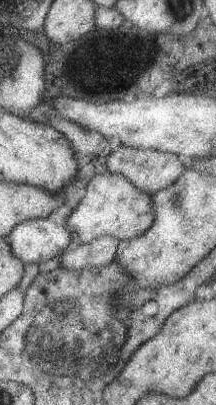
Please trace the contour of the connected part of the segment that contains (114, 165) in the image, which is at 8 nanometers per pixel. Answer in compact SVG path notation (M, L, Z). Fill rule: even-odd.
M125 144L108 152L103 159L106 160L108 172L124 176L142 192L151 195L169 187L185 170L175 154Z

